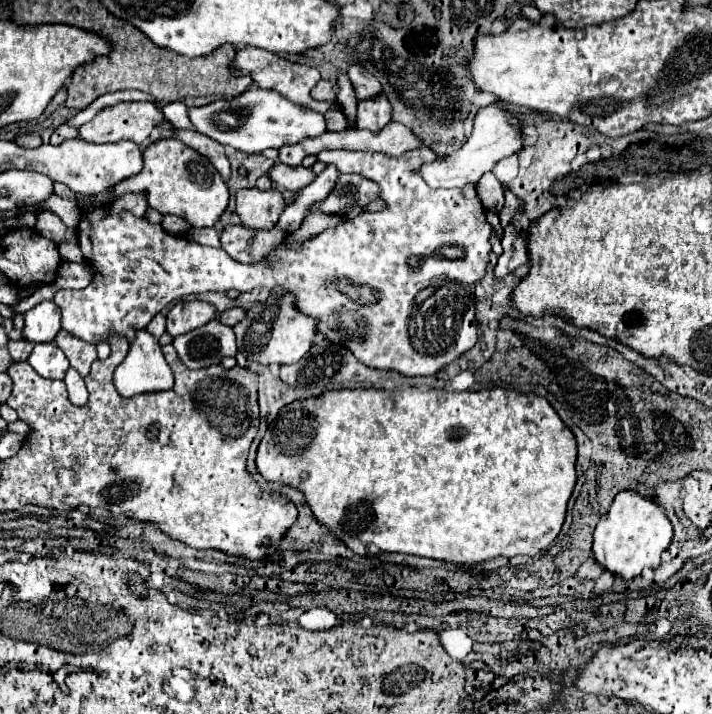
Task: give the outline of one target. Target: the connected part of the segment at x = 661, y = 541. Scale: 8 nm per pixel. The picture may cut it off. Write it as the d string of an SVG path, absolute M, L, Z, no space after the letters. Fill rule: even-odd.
M622 491L616 495L610 511L600 517L594 531L594 557L614 575L632 579L642 573L644 567L656 569L660 565L662 551L672 541L672 523L664 507L656 499L646 499L636 491Z

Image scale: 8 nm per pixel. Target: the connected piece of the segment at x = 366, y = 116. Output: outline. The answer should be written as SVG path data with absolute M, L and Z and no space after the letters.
M378 95L378 99L358 101L358 115L356 115L358 129L368 129L376 133L390 123L390 117L392 117L392 107L384 95Z

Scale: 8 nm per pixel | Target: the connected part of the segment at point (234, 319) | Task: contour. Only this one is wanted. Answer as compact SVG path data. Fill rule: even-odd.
M234 307L234 309L228 309L228 311L224 311L224 313L220 313L220 321L224 323L224 325L228 325L228 327L234 327L236 323L240 323L242 319L244 319L244 315L246 315L246 311L244 309L240 309L240 307Z

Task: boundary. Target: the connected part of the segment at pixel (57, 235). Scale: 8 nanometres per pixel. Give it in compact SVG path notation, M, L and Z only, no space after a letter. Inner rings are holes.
M40 211L38 213L38 223L36 223L36 231L54 241L54 243L62 243L62 241L76 241L72 239L74 237L74 231L70 231L58 215L54 215L52 211Z

